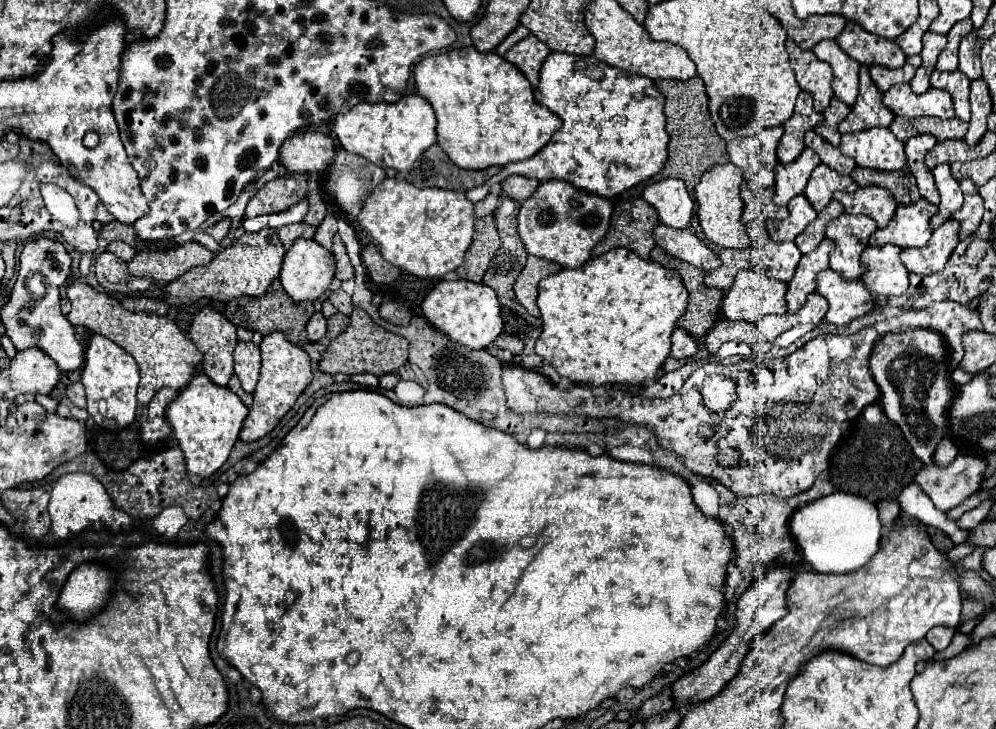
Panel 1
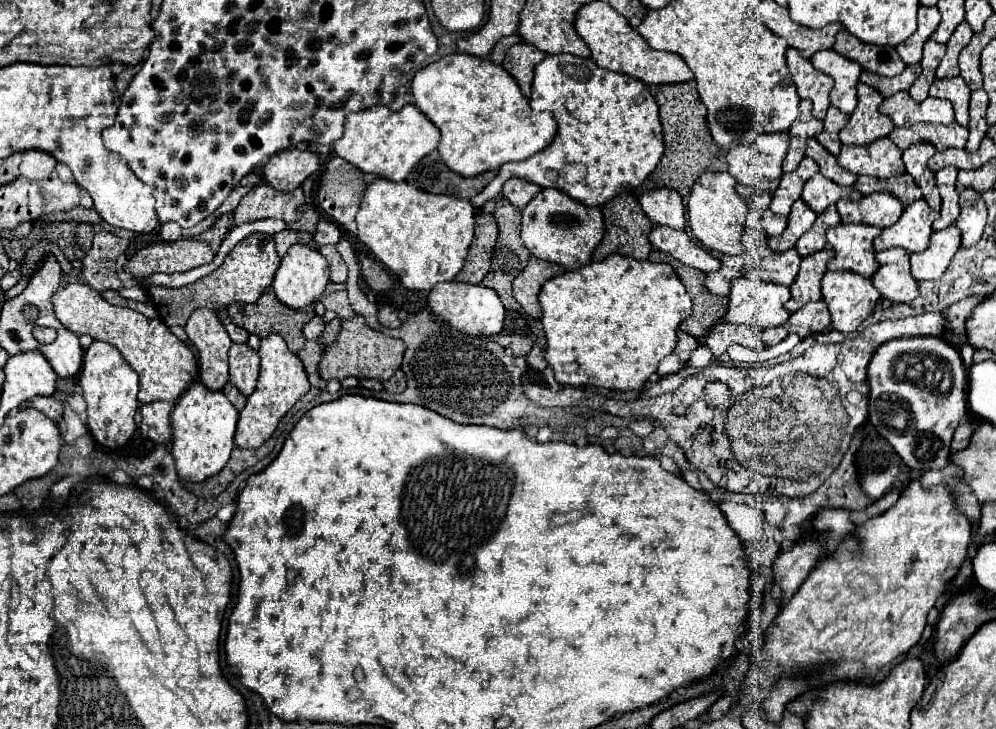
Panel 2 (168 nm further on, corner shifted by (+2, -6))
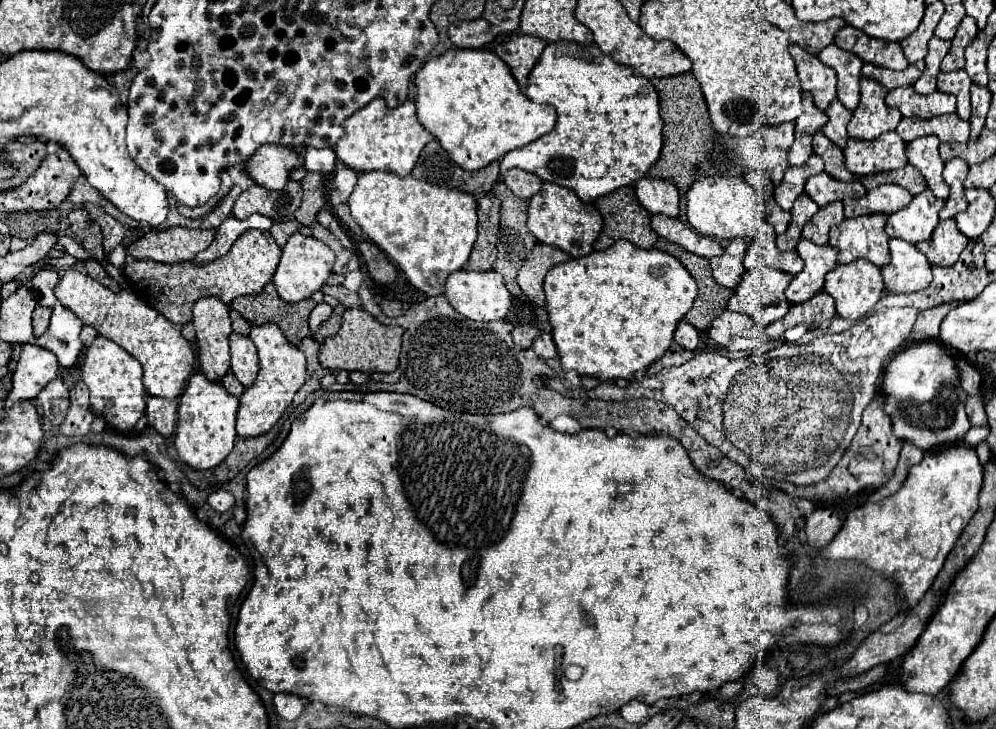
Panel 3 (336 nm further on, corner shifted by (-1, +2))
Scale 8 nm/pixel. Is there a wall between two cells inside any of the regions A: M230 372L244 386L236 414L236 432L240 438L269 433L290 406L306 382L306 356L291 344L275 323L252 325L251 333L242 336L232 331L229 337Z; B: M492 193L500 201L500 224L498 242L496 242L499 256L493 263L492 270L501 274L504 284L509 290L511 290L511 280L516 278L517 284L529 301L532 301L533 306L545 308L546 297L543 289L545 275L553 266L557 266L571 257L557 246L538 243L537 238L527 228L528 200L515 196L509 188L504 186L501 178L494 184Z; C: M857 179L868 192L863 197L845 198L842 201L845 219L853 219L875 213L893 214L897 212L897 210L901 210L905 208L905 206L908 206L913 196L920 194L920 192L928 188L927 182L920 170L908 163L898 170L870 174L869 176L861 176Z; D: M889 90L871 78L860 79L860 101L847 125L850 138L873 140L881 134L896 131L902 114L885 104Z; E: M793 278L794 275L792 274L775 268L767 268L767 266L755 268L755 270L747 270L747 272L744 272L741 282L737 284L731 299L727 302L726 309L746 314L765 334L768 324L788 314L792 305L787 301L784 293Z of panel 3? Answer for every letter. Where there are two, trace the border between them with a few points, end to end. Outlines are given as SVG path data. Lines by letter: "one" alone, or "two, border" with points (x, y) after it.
A: two, border (248, 334), (248, 337), (255, 346), (259, 367), (253, 383), (245, 388)
B: two, border (538, 243), (532, 248), (519, 267), (516, 278)
C: two, border (868, 190), (882, 183), (896, 183), (904, 187), (912, 196)
D: one
E: one

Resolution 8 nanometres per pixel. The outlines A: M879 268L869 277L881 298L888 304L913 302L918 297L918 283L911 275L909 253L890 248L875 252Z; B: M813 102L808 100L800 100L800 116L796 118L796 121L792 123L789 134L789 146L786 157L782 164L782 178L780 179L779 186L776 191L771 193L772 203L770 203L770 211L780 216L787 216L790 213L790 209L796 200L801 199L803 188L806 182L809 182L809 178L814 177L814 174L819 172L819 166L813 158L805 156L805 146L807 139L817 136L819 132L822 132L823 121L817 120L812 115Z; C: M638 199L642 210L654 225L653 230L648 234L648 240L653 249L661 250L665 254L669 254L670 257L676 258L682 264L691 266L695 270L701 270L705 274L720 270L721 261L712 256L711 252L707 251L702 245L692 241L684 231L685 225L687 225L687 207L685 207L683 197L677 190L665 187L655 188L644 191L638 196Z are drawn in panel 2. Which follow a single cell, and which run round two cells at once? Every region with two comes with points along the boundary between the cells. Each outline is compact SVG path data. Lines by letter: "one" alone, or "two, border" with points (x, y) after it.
A: one
B: two, border (805, 156), (799, 162), (796, 169), (783, 173)
C: two, border (654, 226), (656, 224), (663, 224), (683, 230)

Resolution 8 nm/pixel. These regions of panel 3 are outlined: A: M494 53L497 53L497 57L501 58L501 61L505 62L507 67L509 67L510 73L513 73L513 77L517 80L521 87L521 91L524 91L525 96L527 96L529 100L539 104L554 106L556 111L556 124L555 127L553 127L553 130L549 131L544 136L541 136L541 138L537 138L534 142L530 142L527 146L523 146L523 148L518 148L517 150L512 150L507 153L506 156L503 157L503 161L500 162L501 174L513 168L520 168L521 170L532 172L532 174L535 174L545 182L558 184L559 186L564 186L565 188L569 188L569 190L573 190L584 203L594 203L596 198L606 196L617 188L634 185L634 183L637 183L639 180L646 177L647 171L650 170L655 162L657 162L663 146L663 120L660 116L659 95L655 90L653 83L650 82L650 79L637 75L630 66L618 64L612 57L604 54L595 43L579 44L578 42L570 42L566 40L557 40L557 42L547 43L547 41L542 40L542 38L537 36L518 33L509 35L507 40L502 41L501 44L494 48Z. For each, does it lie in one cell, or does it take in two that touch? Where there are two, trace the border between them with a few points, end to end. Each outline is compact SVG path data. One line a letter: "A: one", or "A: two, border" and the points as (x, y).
A: two, border (548, 43), (542, 49), (536, 63), (528, 73), (527, 84), (524, 90)

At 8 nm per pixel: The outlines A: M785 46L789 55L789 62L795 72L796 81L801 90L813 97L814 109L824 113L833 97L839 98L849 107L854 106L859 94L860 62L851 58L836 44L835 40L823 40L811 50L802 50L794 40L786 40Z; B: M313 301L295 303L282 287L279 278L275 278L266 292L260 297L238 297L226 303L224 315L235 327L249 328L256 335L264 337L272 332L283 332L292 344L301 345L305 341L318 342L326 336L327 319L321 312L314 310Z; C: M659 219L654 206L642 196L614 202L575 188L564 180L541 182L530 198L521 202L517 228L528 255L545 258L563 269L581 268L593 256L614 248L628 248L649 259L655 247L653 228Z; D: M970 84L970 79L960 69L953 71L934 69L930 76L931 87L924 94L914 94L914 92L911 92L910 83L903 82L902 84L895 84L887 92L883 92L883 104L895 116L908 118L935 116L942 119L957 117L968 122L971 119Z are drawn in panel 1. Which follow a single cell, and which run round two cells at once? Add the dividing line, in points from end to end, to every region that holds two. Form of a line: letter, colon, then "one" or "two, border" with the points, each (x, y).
A: two, border (811, 48), (811, 51), (830, 67), (832, 72), (831, 88), (834, 96)
B: two, border (315, 311), (305, 324), (307, 340)
C: two, border (614, 202), (609, 228), (593, 248), (592, 253), (594, 255)
D: two, border (931, 87), (943, 89), (949, 94), (956, 116)

